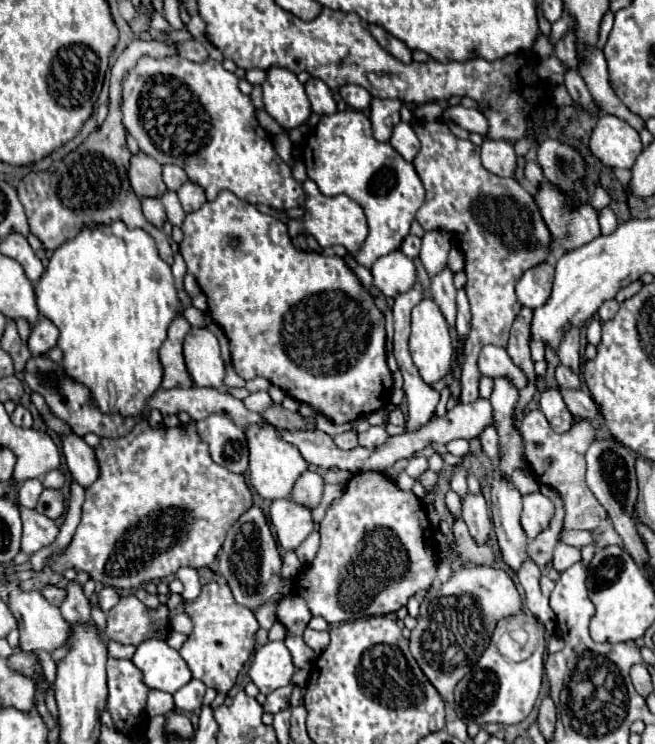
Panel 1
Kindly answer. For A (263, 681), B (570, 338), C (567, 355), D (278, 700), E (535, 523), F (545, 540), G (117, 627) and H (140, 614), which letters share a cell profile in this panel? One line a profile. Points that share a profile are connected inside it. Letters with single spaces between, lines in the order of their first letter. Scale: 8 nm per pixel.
A
B C
D
E
F
G H

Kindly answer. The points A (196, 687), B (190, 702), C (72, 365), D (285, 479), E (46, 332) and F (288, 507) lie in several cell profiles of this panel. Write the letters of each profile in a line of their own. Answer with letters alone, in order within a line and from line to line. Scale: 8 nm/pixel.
A B
C
D
E
F

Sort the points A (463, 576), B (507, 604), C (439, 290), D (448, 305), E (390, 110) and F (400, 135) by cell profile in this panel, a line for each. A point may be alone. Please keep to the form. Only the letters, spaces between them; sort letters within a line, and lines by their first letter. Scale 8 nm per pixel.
A B
C D
E
F

